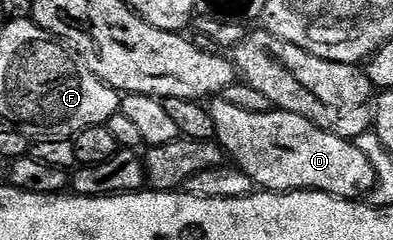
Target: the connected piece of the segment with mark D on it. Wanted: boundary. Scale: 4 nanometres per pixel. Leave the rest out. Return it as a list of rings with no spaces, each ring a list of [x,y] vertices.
[[[217,97],[208,104],[209,112],[211,113],[211,121],[215,121],[215,139],[220,143],[224,149],[226,156],[235,164],[237,168],[243,173],[247,173],[247,177],[251,177],[251,181],[261,189],[266,191],[326,191],[329,195],[337,195],[340,199],[352,199],[354,201],[360,200],[362,197],[368,196],[369,192],[373,190],[373,186],[377,184],[375,177],[375,169],[371,165],[371,161],[367,161],[363,149],[359,149],[356,142],[344,139],[338,135],[332,135],[330,131],[319,129],[311,121],[307,121],[307,117],[299,117],[290,111],[282,111],[280,109],[265,109],[269,111],[249,111],[248,106],[236,107],[231,105],[228,98]]]

